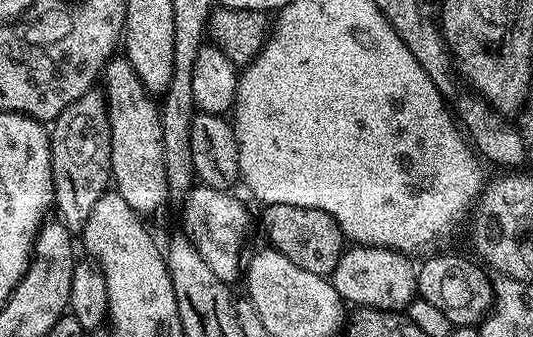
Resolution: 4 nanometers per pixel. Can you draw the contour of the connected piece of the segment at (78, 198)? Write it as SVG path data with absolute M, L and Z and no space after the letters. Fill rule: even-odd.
M101 90L85 91L52 120L48 131L54 182L54 207L60 222L71 233L81 232L92 211L92 205L111 186L110 177L110 117L106 96Z

